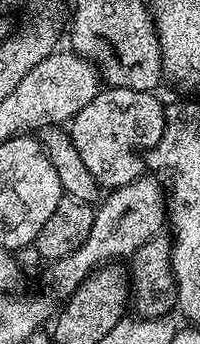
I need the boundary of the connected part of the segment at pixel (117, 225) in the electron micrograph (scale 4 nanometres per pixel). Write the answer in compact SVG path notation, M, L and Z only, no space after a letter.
M144 173L128 185L113 188L107 194L110 196L107 199L105 196L97 204L88 241L84 241L80 249L68 253L68 257L53 260L47 266L50 268L42 275L43 285L58 298L58 301L67 299L96 268L125 260L133 255L136 249L140 249L140 245L154 238L167 226L168 195L163 184L161 187L157 181L159 182L153 174Z

